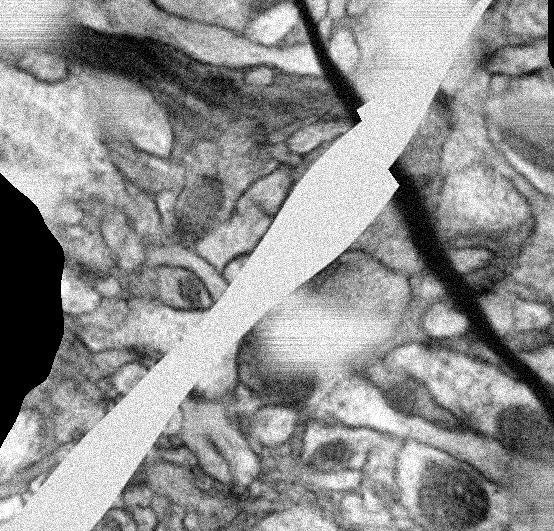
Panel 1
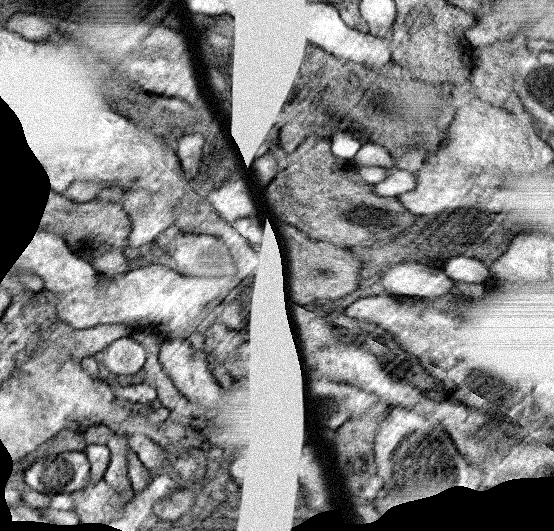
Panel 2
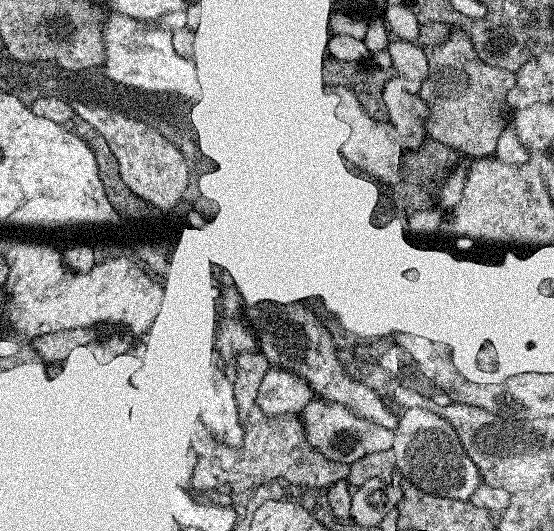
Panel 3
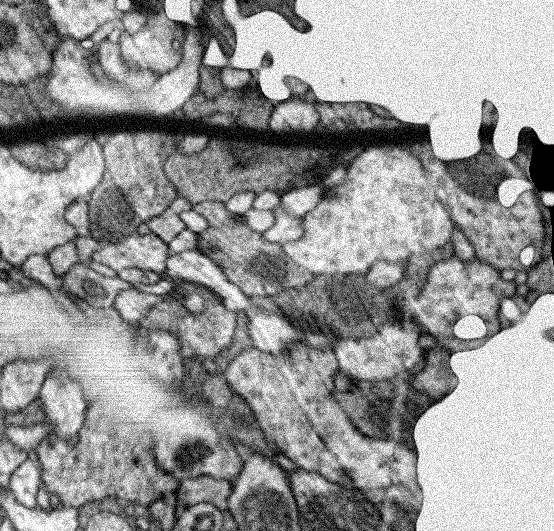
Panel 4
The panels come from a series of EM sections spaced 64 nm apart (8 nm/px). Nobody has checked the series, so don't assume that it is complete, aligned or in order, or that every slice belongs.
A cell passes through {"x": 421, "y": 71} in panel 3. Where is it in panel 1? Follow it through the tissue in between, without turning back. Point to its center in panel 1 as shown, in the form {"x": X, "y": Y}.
{"x": 343, "y": 53}

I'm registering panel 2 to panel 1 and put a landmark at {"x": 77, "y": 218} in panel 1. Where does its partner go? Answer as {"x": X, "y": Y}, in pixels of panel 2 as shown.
{"x": 95, "y": 191}

